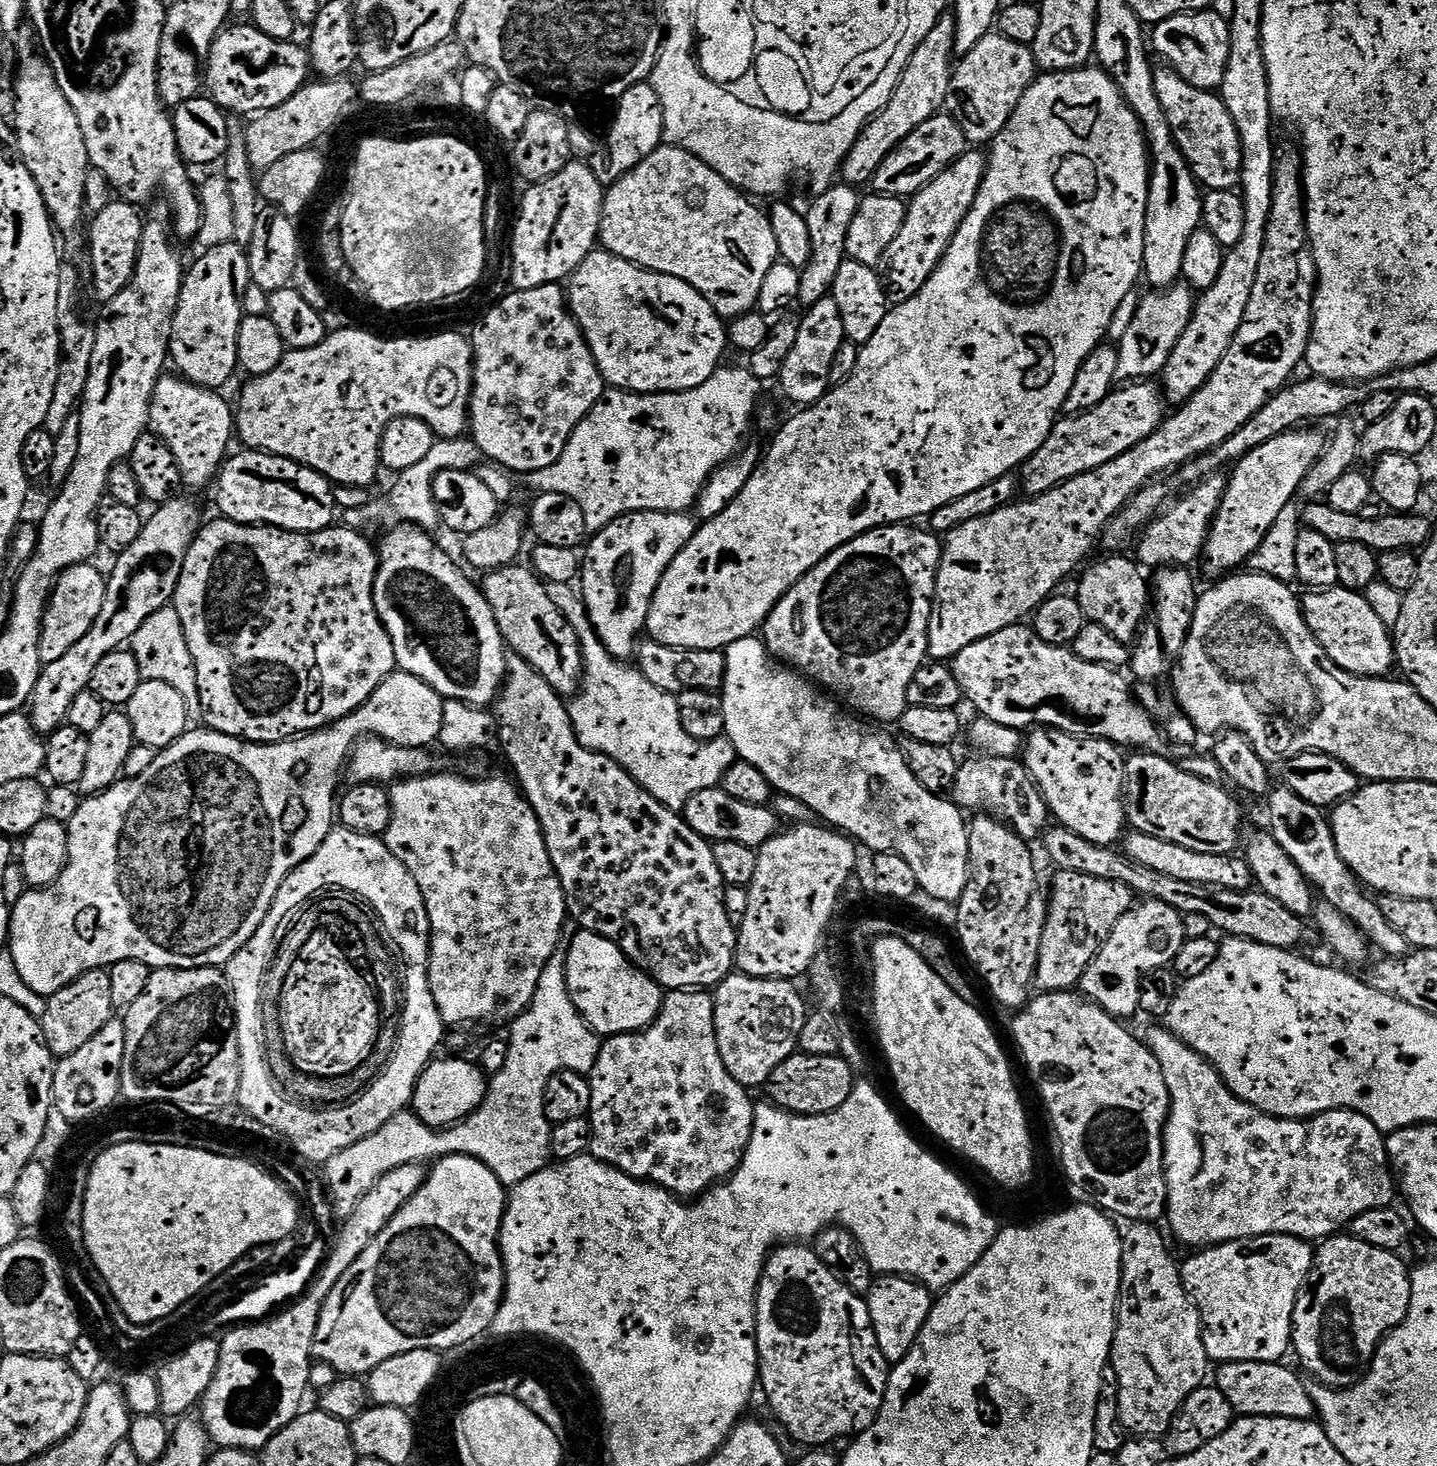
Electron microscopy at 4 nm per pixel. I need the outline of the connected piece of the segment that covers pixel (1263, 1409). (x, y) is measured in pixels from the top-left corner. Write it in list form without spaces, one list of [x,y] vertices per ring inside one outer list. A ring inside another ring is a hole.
[[[1225,1361],[1217,1368],[1217,1388],[1233,1406],[1233,1411],[1243,1416],[1277,1416],[1291,1420],[1312,1420],[1312,1393],[1309,1385],[1300,1381],[1296,1372],[1283,1368],[1283,1363],[1234,1363]]]

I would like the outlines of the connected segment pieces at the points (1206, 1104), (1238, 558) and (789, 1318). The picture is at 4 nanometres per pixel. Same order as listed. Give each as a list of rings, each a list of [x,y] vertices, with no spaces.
[[[1167,1027],[1156,1028],[1153,1030],[1149,1036],[1146,1036],[1146,1043],[1150,1051],[1154,1054],[1154,1058],[1158,1058],[1158,1062],[1162,1066],[1162,1078],[1166,1078],[1166,1090],[1170,1094],[1170,1110],[1169,1114],[1172,1116],[1168,1131],[1168,1175],[1169,1175],[1169,1187],[1171,1188],[1171,1195],[1169,1197],[1169,1202],[1166,1207],[1166,1224],[1172,1227],[1172,1232],[1181,1240],[1184,1244],[1189,1244],[1192,1250],[1200,1250],[1205,1246],[1215,1246],[1217,1244],[1227,1244],[1229,1240],[1247,1240],[1250,1236],[1296,1236],[1300,1240],[1307,1240],[1309,1242],[1320,1242],[1325,1238],[1339,1233],[1340,1228],[1343,1224],[1346,1226],[1351,1225],[1353,1221],[1359,1219],[1360,1216],[1366,1214],[1368,1211],[1374,1211],[1376,1209],[1387,1208],[1393,1203],[1392,1200],[1392,1188],[1394,1192],[1394,1173],[1388,1162],[1388,1145],[1386,1143],[1385,1133],[1379,1128],[1375,1122],[1370,1119],[1369,1116],[1362,1115],[1361,1112],[1353,1112],[1346,1108],[1335,1108],[1332,1112],[1323,1112],[1319,1116],[1311,1117],[1305,1123],[1304,1120],[1284,1120],[1281,1116],[1271,1116],[1266,1114],[1262,1110],[1258,1110],[1254,1106],[1250,1106],[1242,1098],[1235,1096],[1230,1089],[1226,1086],[1226,1082],[1221,1078],[1220,1072],[1216,1069],[1209,1060],[1205,1058],[1202,1054],[1198,1054],[1192,1048],[1192,1045],[1185,1042],[1185,1040],[1180,1039],[1175,1032],[1169,1030]]]
[[[1291,430],[1276,435],[1264,444],[1256,445],[1239,458],[1236,464],[1238,466],[1232,472],[1232,481],[1231,478],[1227,481],[1219,508],[1215,512],[1215,517],[1208,530],[1207,544],[1203,548],[1202,556],[1204,560],[1208,559],[1210,571],[1228,574],[1236,570],[1231,570],[1231,568],[1238,567],[1240,563],[1243,565],[1250,556],[1259,550],[1260,543],[1263,542],[1281,510],[1286,505],[1293,503],[1294,493],[1297,492],[1298,486],[1303,485],[1316,460],[1323,455],[1326,448],[1325,440],[1323,442],[1318,435],[1300,431]]]
[[[780,1246],[769,1255],[764,1272],[760,1276],[760,1287],[756,1290],[756,1349],[760,1355],[758,1365],[758,1384],[764,1388],[764,1396],[772,1407],[774,1415],[780,1419],[780,1424],[804,1446],[828,1446],[831,1440],[844,1436],[847,1432],[855,1433],[857,1430],[871,1428],[880,1415],[880,1407],[884,1405],[884,1395],[888,1389],[888,1374],[890,1365],[888,1359],[882,1354],[878,1346],[878,1338],[870,1322],[870,1310],[867,1299],[859,1291],[850,1289],[843,1283],[840,1276],[827,1267],[820,1260],[811,1247],[808,1246]]]

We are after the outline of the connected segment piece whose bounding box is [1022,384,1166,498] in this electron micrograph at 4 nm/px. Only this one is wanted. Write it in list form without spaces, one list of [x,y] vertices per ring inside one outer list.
[[[1132,384],[1121,392],[1112,390],[1100,404],[1073,415],[1073,420],[1057,419],[1035,449],[1037,452],[1033,451],[1023,461],[1023,491],[1025,488],[1027,495],[1032,498],[1042,496],[1050,489],[1065,484],[1076,474],[1092,472],[1106,462],[1125,456],[1145,440],[1157,435],[1166,419],[1164,404],[1166,400],[1159,387],[1156,389],[1152,384]]]

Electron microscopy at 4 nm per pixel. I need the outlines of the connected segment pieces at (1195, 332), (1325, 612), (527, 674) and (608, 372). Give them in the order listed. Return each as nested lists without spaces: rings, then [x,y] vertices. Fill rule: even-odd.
[[[1260,170],[1258,178],[1242,185],[1242,199],[1245,206],[1245,229],[1242,231],[1242,238],[1225,253],[1217,281],[1213,287],[1199,295],[1191,321],[1165,361],[1167,364],[1162,386],[1167,399],[1176,401],[1176,404],[1185,403],[1205,384],[1244,321],[1264,249],[1264,231],[1260,228]]]
[[[1343,586],[1312,590],[1307,595],[1302,600],[1304,621],[1338,667],[1369,678],[1384,678],[1391,673],[1388,671],[1394,668],[1394,640],[1389,625],[1372,609],[1367,595]]]
[[[515,654],[509,655],[507,657],[507,676],[503,682],[502,687],[499,690],[498,699],[494,704],[494,715],[496,717],[497,726],[499,728],[499,747],[504,747],[504,756],[508,759],[508,764],[510,767],[516,771],[515,779],[518,781],[519,787],[522,789],[525,796],[532,804],[532,809],[536,811],[536,815],[540,817],[540,824],[544,828],[544,841],[548,847],[548,853],[550,854],[550,862],[554,866],[554,870],[558,874],[558,878],[562,882],[564,887],[564,895],[568,897],[570,901],[570,916],[574,921],[577,920],[580,923],[579,927],[586,932],[597,932],[599,936],[605,936],[610,942],[614,942],[620,949],[624,952],[625,956],[636,965],[637,968],[642,972],[648,973],[657,984],[660,985],[661,989],[664,990],[712,990],[715,989],[717,984],[720,984],[725,980],[730,973],[733,971],[734,965],[736,963],[736,938],[738,935],[737,925],[734,923],[732,917],[729,916],[727,910],[727,904],[724,901],[724,894],[726,885],[724,879],[722,878],[722,870],[718,870],[718,862],[714,858],[714,850],[712,849],[712,844],[709,841],[704,840],[699,834],[695,833],[694,830],[690,828],[687,824],[685,817],[681,815],[679,811],[667,808],[662,802],[658,802],[658,798],[654,798],[648,793],[648,791],[640,785],[634,776],[629,776],[628,772],[621,766],[618,762],[611,760],[609,756],[604,756],[600,752],[591,752],[586,746],[582,746],[582,742],[576,736],[576,731],[572,725],[572,719],[568,713],[568,704],[561,698],[561,696],[553,690],[550,686],[550,682],[546,682],[546,678],[542,678],[542,674],[537,672],[536,669],[529,666],[529,664],[524,661],[524,659]]]
[[[603,250],[591,251],[571,274],[571,282],[566,288],[570,311],[588,339],[600,373],[613,389],[641,394],[685,392],[702,386],[721,367],[724,347],[727,349],[730,344],[726,324],[694,286],[661,272],[639,268]]]

